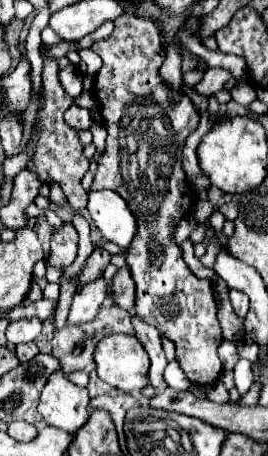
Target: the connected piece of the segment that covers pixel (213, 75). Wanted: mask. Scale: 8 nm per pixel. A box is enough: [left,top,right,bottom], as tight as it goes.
[192,69,230,97]

